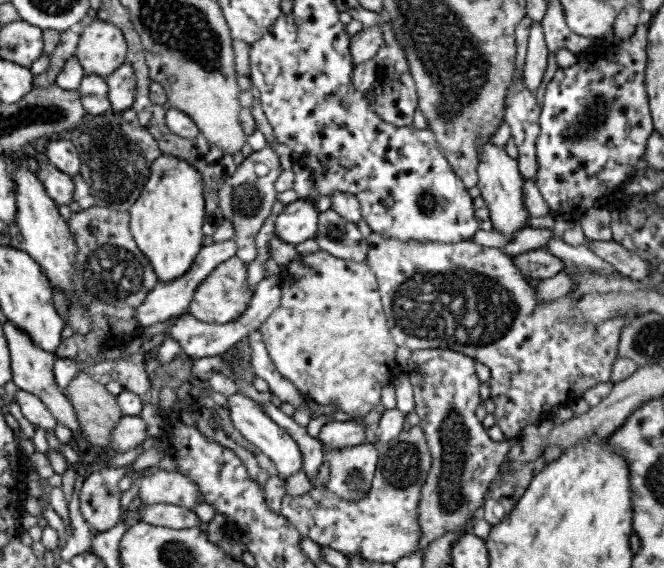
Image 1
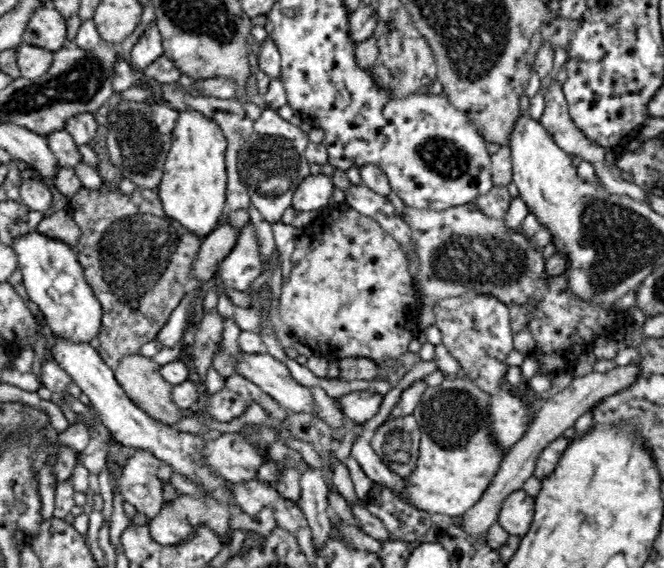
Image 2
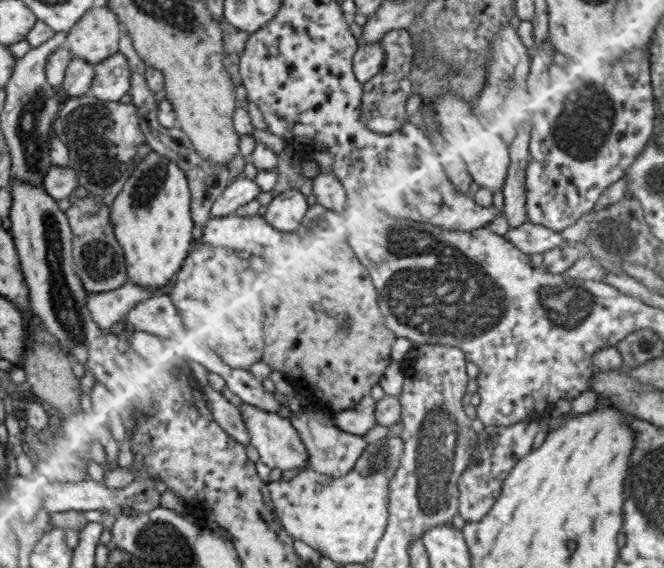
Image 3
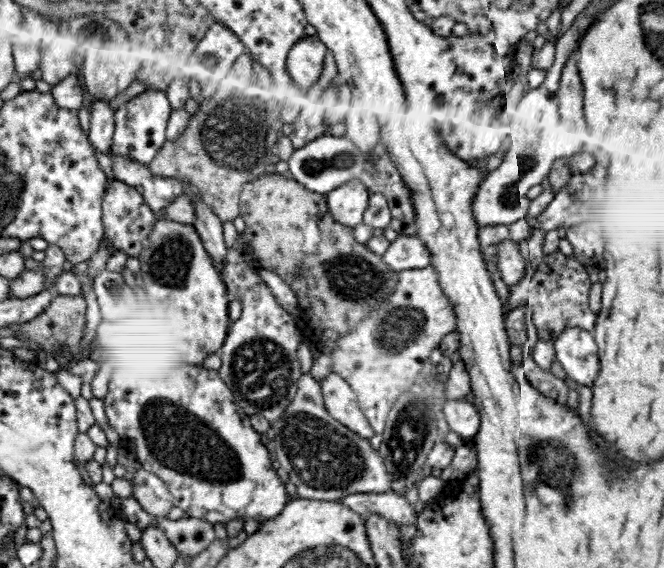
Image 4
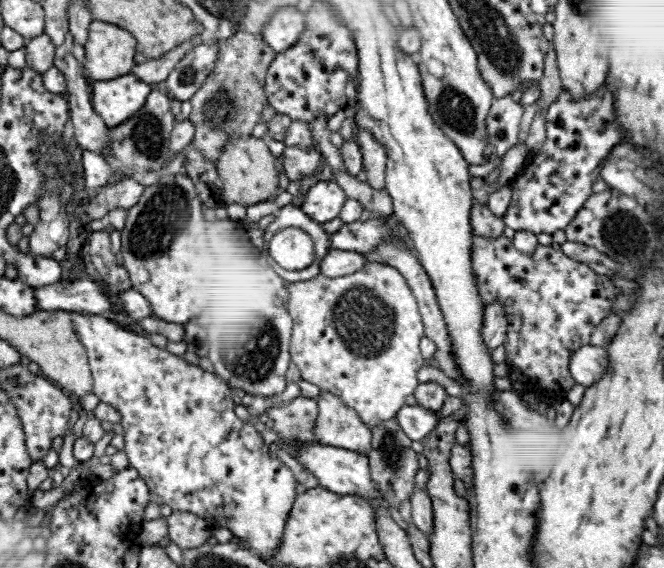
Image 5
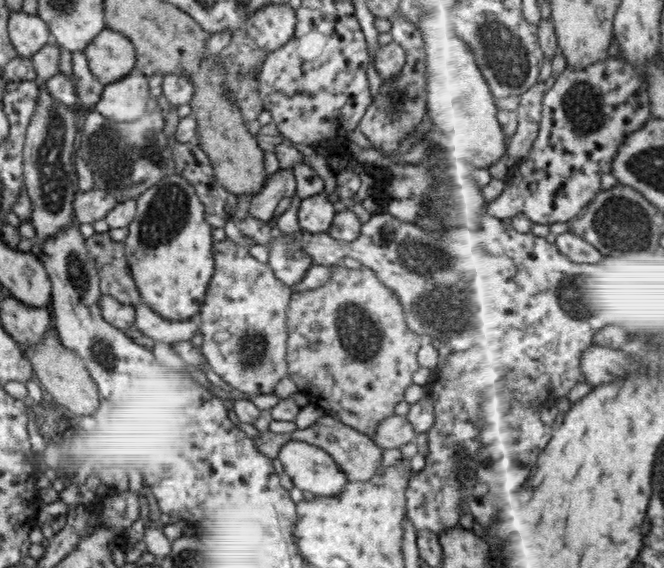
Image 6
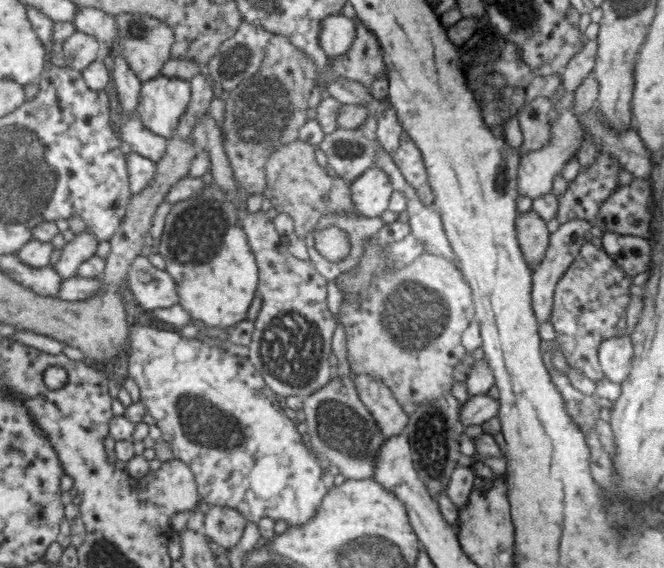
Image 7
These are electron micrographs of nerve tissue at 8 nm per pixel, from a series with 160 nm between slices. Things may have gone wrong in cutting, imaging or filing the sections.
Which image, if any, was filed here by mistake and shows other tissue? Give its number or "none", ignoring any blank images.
none

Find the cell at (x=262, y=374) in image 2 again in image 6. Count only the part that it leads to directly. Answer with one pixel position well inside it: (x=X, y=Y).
(x=312, y=470)

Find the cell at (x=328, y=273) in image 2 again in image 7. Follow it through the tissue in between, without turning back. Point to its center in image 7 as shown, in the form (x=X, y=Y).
(x=407, y=332)

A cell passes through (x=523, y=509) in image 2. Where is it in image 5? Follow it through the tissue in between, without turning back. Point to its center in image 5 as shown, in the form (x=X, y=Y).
(x=450, y=544)

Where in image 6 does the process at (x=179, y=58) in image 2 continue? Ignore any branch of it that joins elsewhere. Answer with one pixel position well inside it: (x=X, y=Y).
(x=168, y=41)

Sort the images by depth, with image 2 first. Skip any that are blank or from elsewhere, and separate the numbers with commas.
2, 1, 3, 6, 5, 7, 4

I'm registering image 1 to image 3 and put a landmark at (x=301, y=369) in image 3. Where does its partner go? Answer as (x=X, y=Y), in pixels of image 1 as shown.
(x=316, y=380)

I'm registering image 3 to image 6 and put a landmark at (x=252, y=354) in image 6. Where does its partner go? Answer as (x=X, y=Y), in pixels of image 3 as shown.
(x=236, y=332)

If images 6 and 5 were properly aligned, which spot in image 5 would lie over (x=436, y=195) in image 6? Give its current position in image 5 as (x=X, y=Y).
(x=434, y=188)

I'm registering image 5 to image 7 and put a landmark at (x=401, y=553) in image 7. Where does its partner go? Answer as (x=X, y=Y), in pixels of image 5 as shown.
(x=362, y=557)

